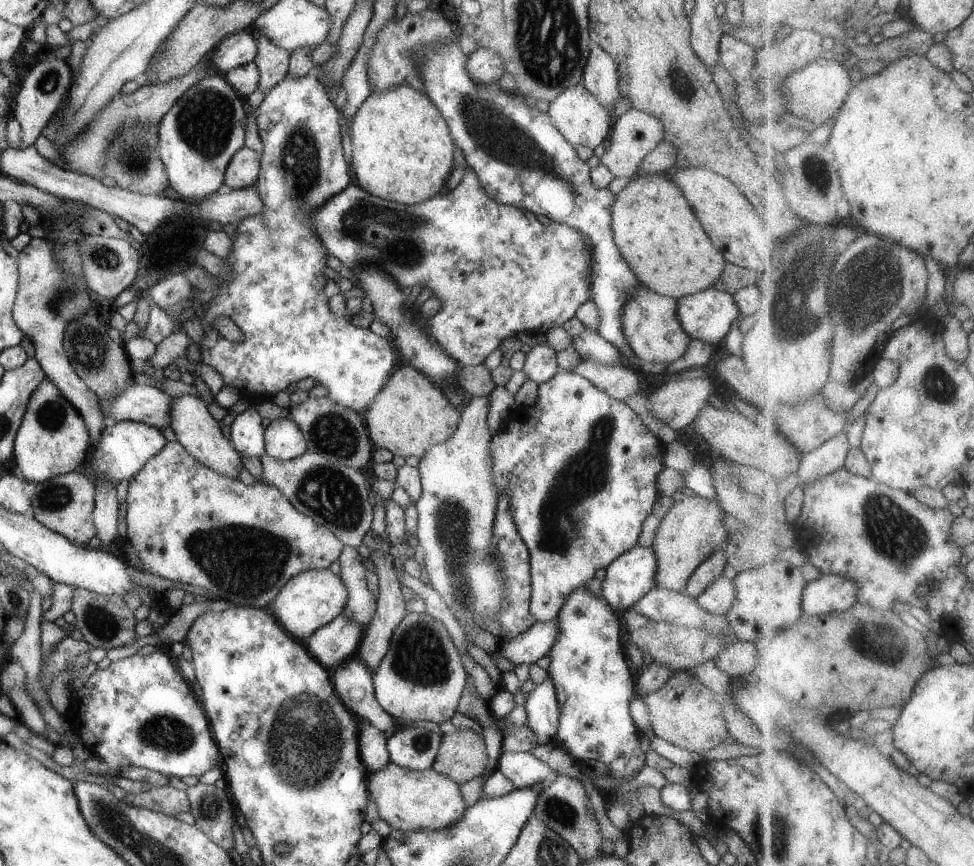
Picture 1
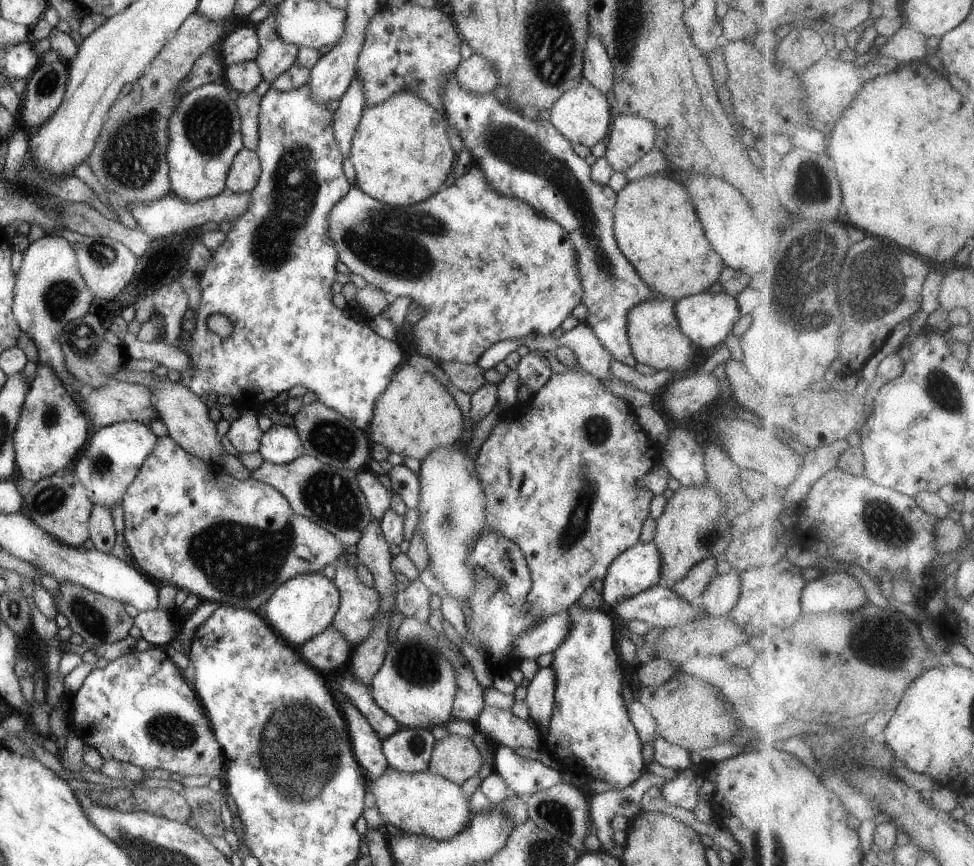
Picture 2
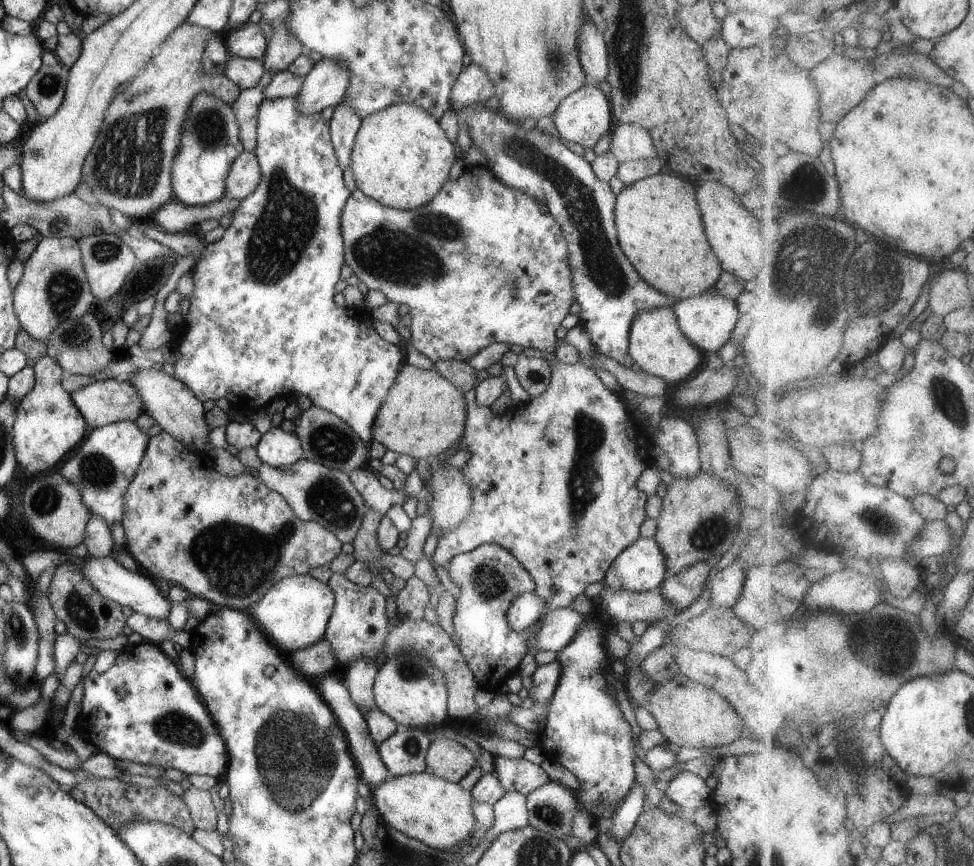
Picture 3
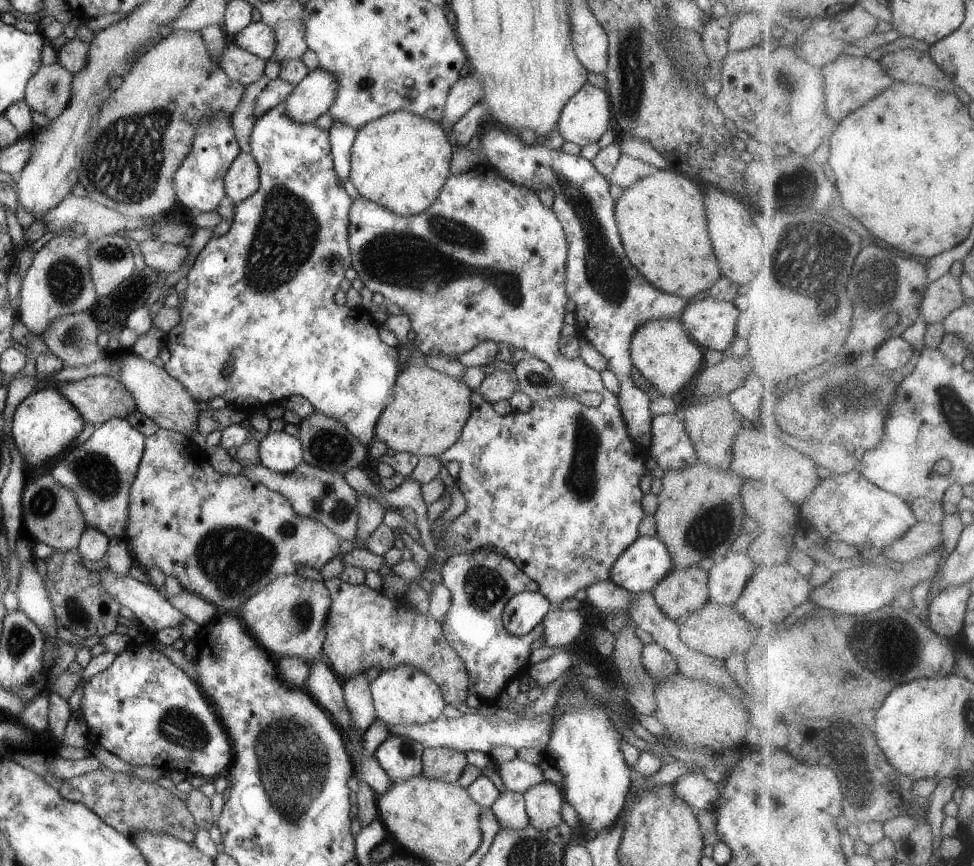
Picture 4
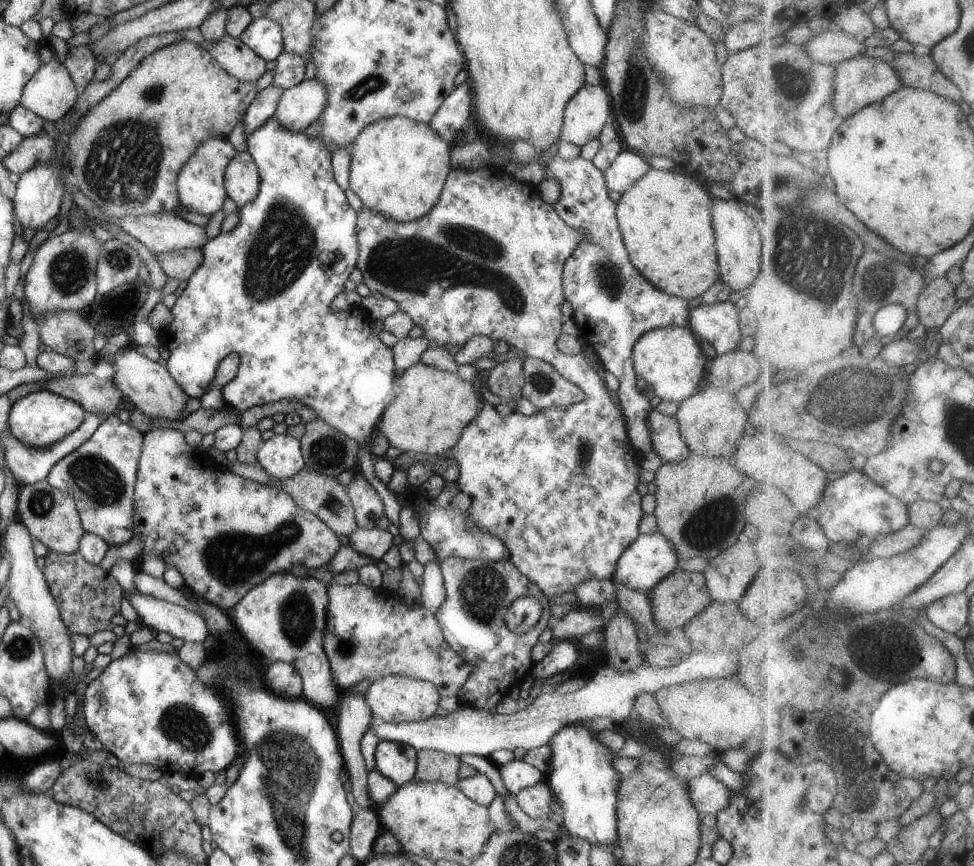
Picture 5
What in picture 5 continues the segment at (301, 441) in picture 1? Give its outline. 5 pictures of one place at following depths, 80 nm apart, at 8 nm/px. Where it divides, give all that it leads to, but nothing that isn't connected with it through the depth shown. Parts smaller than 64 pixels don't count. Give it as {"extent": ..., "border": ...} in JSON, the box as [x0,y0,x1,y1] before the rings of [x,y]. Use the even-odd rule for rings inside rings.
{"extent":[257,433,305,479],"border":[[[288,433],[263,441],[257,452],[257,462],[274,479],[290,478],[305,468],[301,442]]]}

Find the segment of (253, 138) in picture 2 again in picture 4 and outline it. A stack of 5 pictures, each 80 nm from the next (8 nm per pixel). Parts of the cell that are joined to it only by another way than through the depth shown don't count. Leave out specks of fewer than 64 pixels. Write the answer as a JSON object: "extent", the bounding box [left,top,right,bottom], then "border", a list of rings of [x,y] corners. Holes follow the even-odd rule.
{"extent":[231,76,268,153],"border":[[[263,76],[260,80],[247,86],[237,109],[231,114],[231,123],[242,153],[251,152],[251,132],[257,119],[254,112],[255,102],[267,84],[268,80]]]}

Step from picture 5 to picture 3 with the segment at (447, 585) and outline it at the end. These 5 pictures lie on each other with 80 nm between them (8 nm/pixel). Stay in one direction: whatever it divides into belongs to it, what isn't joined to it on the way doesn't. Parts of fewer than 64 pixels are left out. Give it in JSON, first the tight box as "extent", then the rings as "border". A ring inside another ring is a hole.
{"extent":[442,543,541,690],"border":[[[484,543],[470,552],[457,554],[449,560],[449,568],[446,570],[448,570],[447,573],[442,571],[446,584],[456,593],[457,604],[453,622],[461,640],[461,653],[481,688],[488,687],[489,690],[496,690],[510,675],[518,672],[519,664],[528,652],[528,639],[531,639],[540,630],[541,620],[516,632],[507,619],[507,610],[521,593],[533,592],[534,579],[520,564],[520,561],[507,548],[501,547],[498,543]]]}

